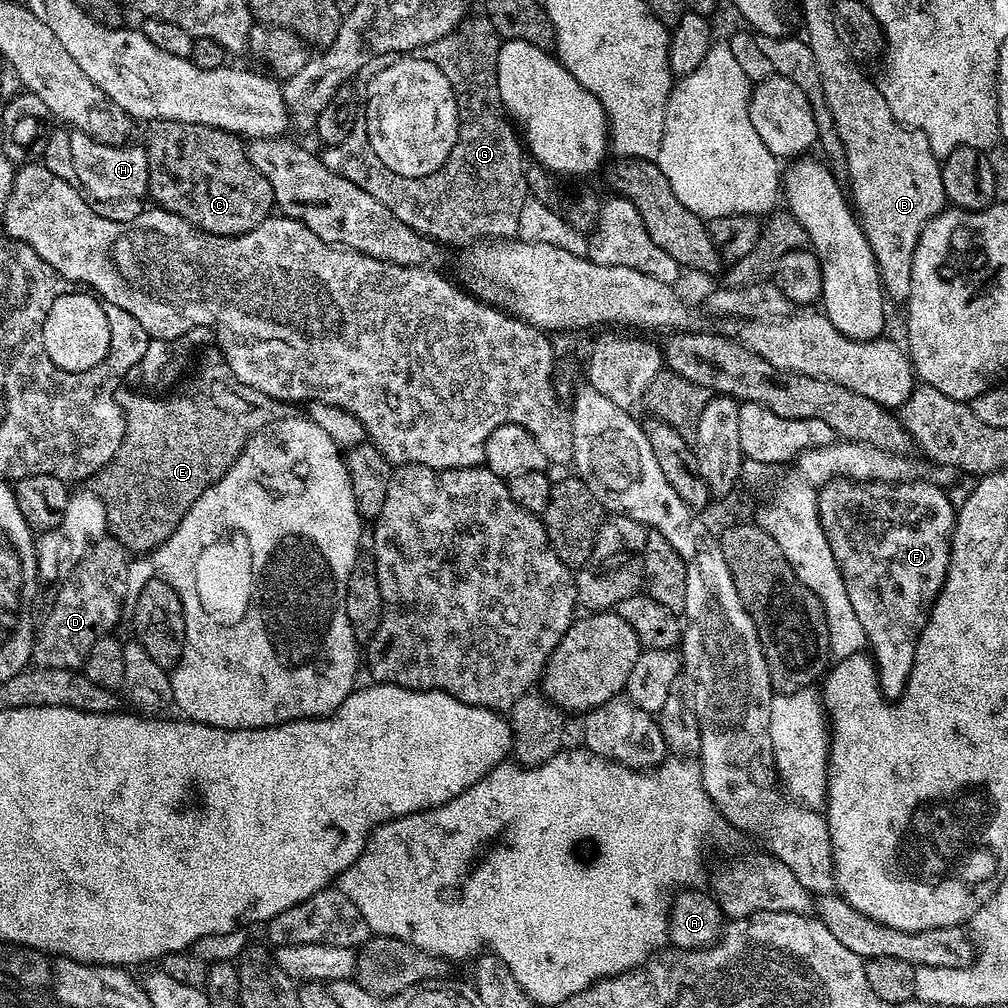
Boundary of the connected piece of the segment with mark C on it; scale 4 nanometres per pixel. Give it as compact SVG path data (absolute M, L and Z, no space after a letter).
M150 120L147 121L148 135L142 139L142 147L148 152L148 196L151 197L159 207L178 214L186 222L190 222L194 227L201 228L204 232L209 232L215 236L241 236L250 230L254 230L258 225L273 215L276 199L270 190L270 182L266 182L266 178L259 170L252 165L246 151L246 144L241 137L235 132L227 132L226 130L218 130L214 126L202 126L194 122L170 122L169 120Z

